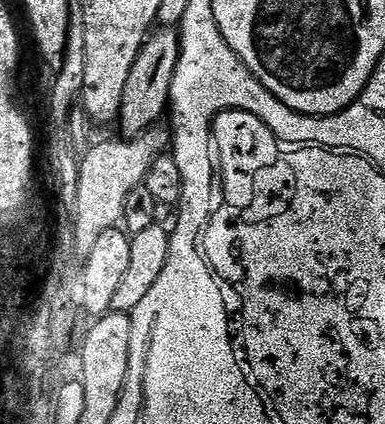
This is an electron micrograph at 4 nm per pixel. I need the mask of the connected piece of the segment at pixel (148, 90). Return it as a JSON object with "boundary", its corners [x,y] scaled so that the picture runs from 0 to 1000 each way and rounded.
{"boundary":[[[408,66],[379,90],[377,104],[366,111],[361,132],[340,160],[340,179],[330,179],[330,200],[319,208],[319,245],[314,248],[314,276],[309,281],[309,300],[314,297],[312,314],[317,318],[343,321],[348,316],[369,316],[390,297],[416,290],[421,285],[418,276],[426,269],[431,276],[434,262],[442,257],[439,219],[444,217],[444,198],[455,179],[455,160],[465,151],[468,130],[470,85],[457,68]]]}

